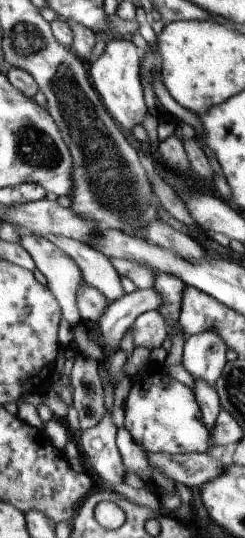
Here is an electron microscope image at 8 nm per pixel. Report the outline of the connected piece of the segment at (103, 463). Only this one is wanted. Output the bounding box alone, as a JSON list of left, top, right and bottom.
[80,365,128,488]

